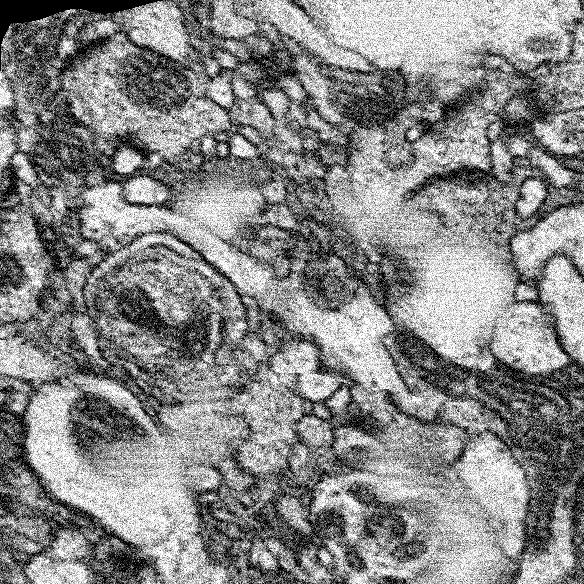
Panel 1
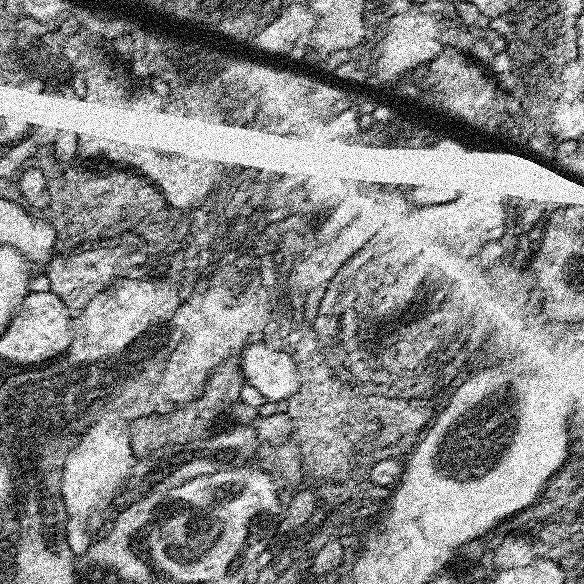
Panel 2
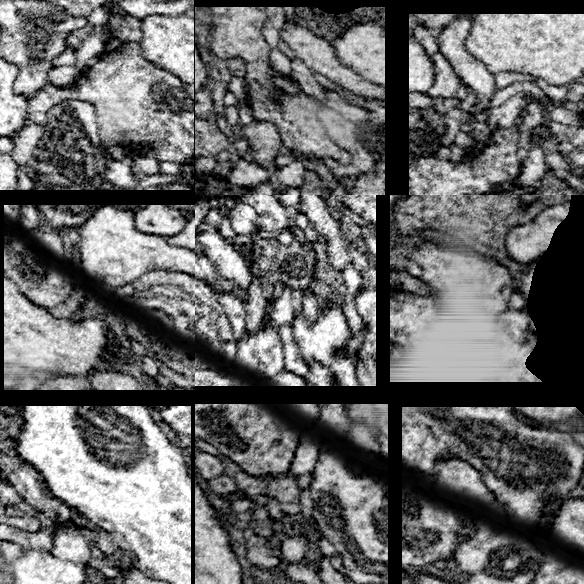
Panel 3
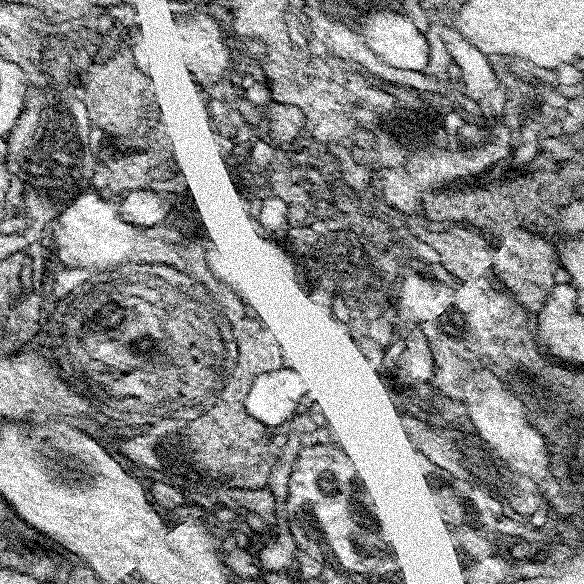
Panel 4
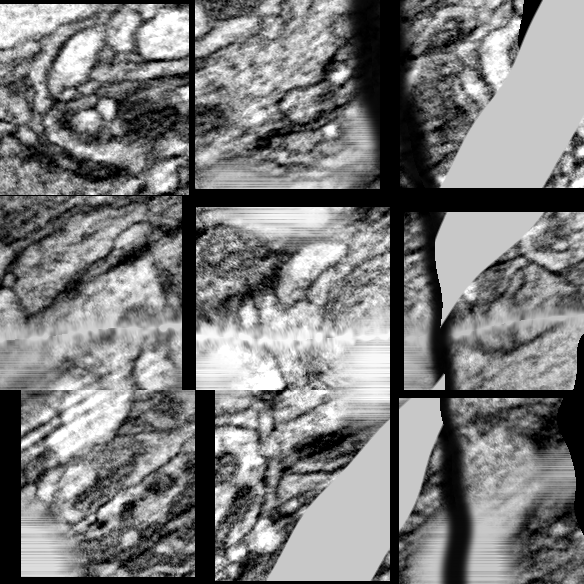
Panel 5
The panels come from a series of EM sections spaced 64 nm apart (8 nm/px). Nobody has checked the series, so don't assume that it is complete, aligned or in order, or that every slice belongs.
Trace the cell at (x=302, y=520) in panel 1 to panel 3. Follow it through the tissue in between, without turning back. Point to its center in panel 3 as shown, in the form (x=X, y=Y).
(x=286, y=491)

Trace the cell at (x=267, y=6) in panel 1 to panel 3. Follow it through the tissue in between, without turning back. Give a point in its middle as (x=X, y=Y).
(x=320, y=57)

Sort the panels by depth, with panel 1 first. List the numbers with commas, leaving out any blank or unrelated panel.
1, 2, 3, 4, 5

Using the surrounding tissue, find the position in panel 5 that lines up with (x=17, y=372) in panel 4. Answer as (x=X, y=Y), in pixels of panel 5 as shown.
(x=482, y=369)

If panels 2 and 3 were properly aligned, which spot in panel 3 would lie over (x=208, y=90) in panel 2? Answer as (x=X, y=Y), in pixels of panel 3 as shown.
(x=369, y=157)

